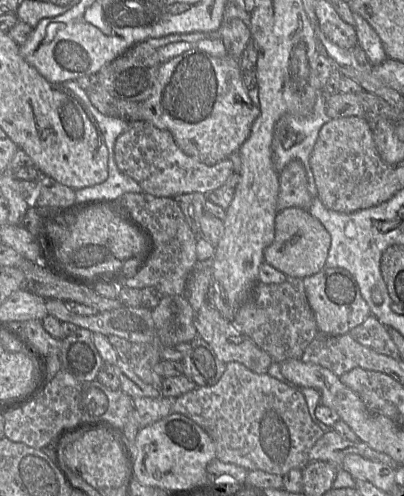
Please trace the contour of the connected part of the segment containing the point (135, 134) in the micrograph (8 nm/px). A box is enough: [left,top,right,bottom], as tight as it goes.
[115,120,234,198]

